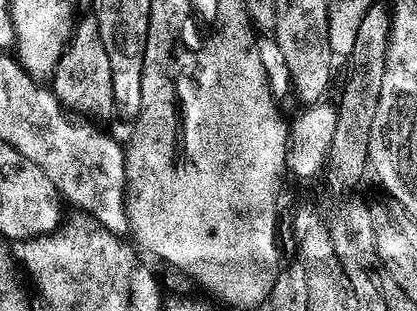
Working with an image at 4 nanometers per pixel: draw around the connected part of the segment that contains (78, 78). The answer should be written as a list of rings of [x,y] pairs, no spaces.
[[[93,17],[79,21],[73,27],[68,47],[58,62],[56,79],[58,88],[56,95],[67,111],[102,110],[113,107],[112,64],[108,64],[108,52],[104,52],[104,44],[98,34],[98,23]]]

